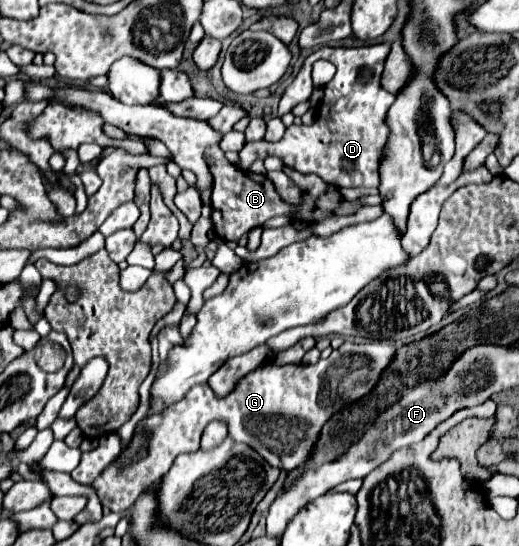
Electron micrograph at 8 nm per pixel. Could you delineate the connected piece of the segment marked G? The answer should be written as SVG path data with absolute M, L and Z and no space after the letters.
M344 342L338 350L332 350L328 366L324 362L318 366L264 364L244 376L236 390L226 398L216 398L208 384L198 384L184 396L184 400L166 408L158 416L142 420L138 434L144 434L144 440L148 440L148 456L134 464L122 464L122 468L112 462L94 482L98 498L112 512L128 510L134 500L150 488L150 484L170 470L178 454L200 448L202 430L210 420L226 420L230 436L236 442L244 442L254 448L274 468L284 472L304 468L306 460L310 460L310 448L314 448L314 440L318 440L322 424L326 424L334 412L346 408L346 404L354 404L354 400L370 394L394 356L396 348L382 342Z

